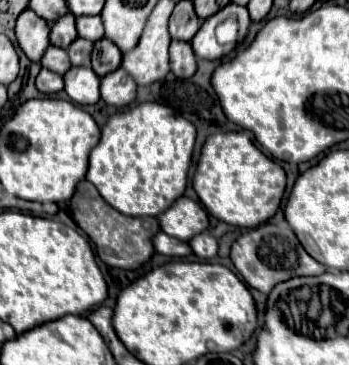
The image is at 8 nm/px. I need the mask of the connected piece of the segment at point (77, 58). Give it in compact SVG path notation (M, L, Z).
M76 39L66 51L70 55L70 61L72 65L90 65L90 55L92 55L92 49L94 49L94 43L92 41L86 41L86 39Z

